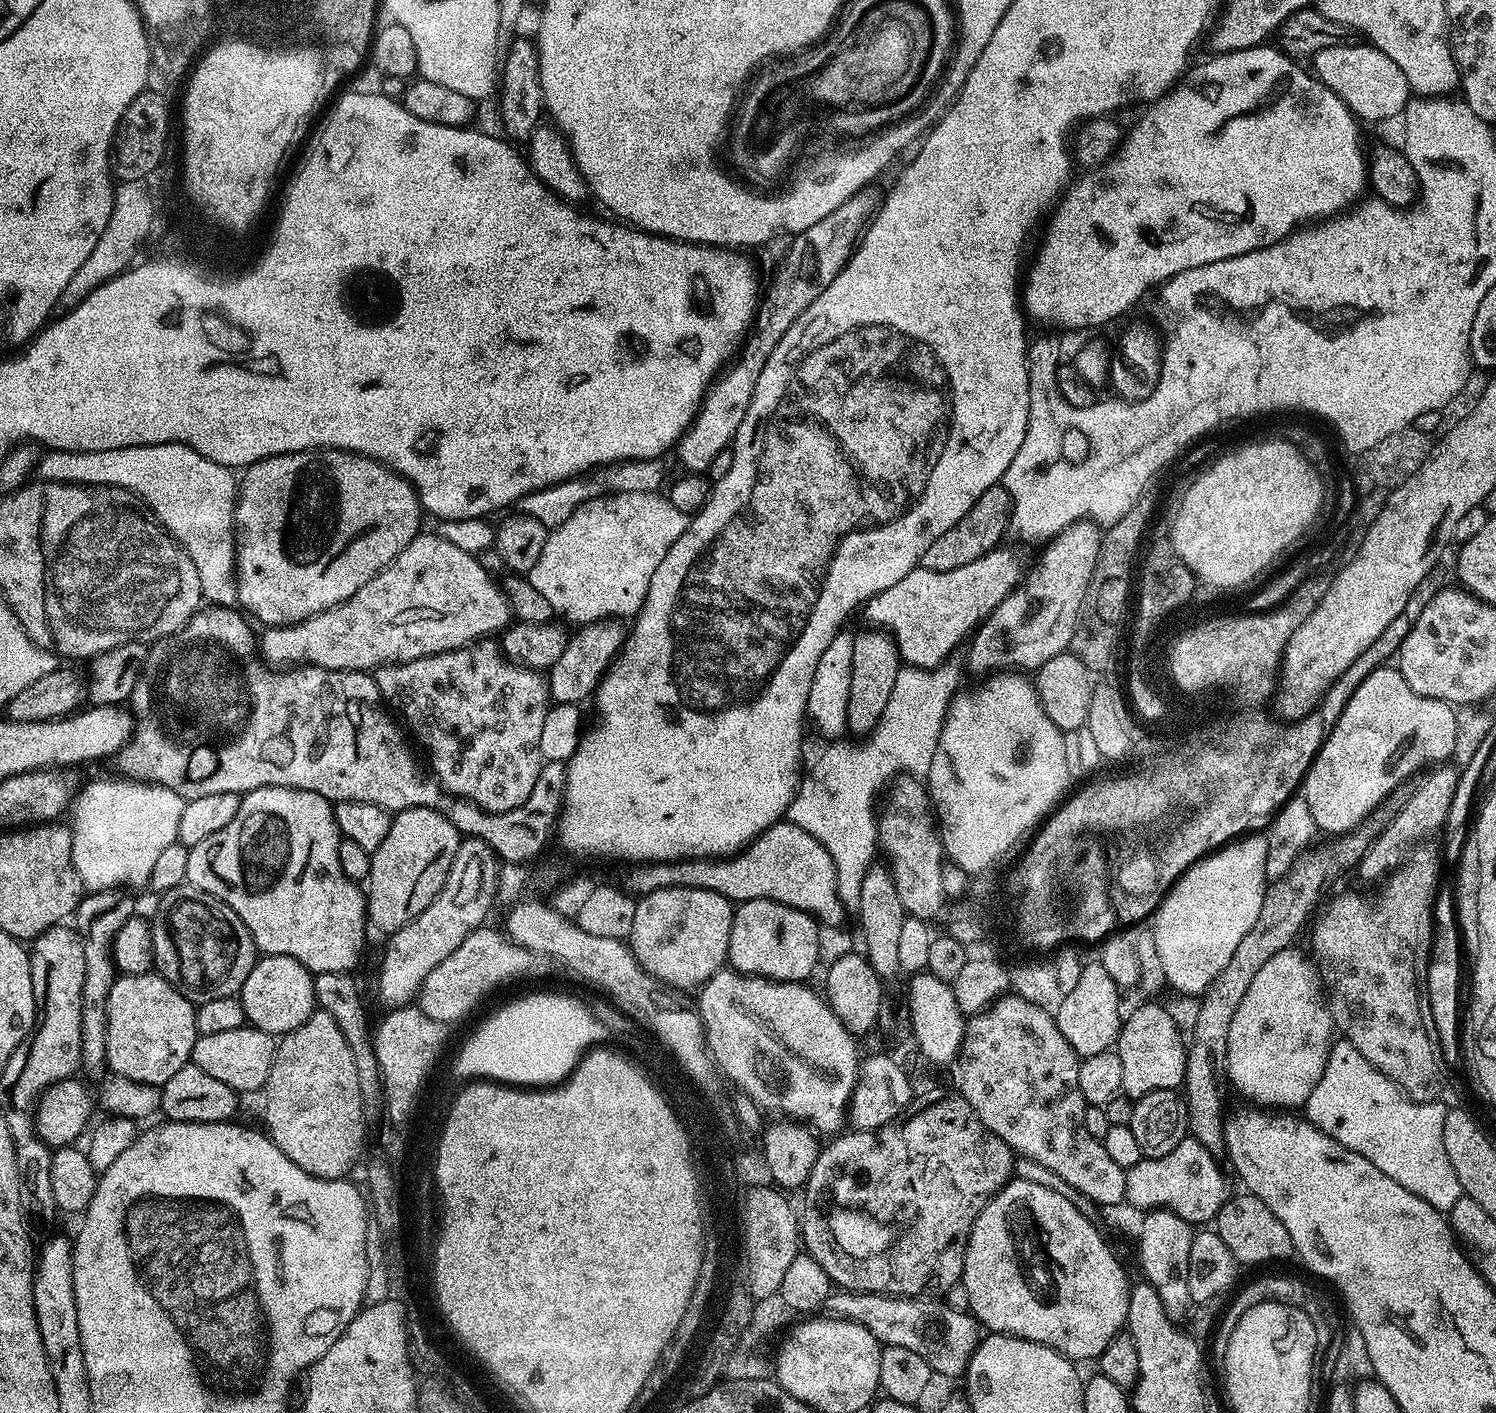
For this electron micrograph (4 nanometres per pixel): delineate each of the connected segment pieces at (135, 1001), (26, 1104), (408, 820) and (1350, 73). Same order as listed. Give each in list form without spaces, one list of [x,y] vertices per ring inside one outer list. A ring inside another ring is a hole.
[[[151,971],[117,975],[108,995],[108,1067],[145,1084],[163,1086],[192,1058],[197,1038],[196,1010],[173,981]]]
[[[57,922],[45,928],[30,944],[38,1023],[27,1041],[28,1053],[25,1056],[13,1055],[2,1069],[4,1088],[8,1091],[8,1108],[12,1112],[24,1112],[27,1108],[29,1111],[40,1092],[59,1080],[69,1079],[80,1066],[80,990],[84,955],[79,932],[75,927],[64,926]]]
[[[404,808],[395,813],[390,831],[382,838],[382,846],[378,846],[370,854],[370,870],[366,881],[366,916],[376,928],[381,928],[384,934],[397,932],[406,922],[418,918],[434,898],[442,890],[446,878],[450,874],[450,866],[454,862],[454,854],[458,854],[458,846],[462,833],[435,808]]]
[[[1337,42],[1322,50],[1314,58],[1314,75],[1334,94],[1338,94],[1352,115],[1364,120],[1384,120],[1405,111],[1410,99],[1406,74],[1398,68],[1398,62],[1371,42],[1343,44]]]

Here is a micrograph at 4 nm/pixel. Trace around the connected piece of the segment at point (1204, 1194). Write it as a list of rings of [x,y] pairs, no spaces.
[[[1185,1138],[1161,1156],[1141,1158],[1124,1173],[1127,1203],[1141,1210],[1167,1210],[1178,1214],[1187,1224],[1204,1226],[1215,1221],[1224,1201],[1229,1199],[1224,1172],[1216,1165],[1217,1157],[1202,1142]]]

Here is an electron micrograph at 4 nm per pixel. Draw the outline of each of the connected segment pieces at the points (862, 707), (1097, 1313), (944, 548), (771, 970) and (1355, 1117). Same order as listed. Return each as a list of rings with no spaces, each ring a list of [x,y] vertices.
[[[857,631],[855,633],[850,686],[852,703],[848,705],[849,733],[867,734],[871,732],[878,718],[882,718],[882,710],[886,710],[886,702],[890,699],[890,690],[894,690],[894,682],[898,682],[898,674],[902,667],[900,647],[897,641],[887,631],[885,632]]]
[[[1019,1178],[1009,1180],[1004,1188],[992,1197],[992,1201],[980,1211],[974,1222],[964,1255],[962,1283],[968,1292],[967,1307],[979,1321],[982,1321],[983,1327],[989,1333],[1017,1336],[1019,1340],[1045,1344],[1046,1347],[1061,1352],[1062,1355],[1073,1362],[1081,1362],[1080,1360],[1095,1361],[1106,1350],[1108,1343],[1115,1336],[1121,1335],[1122,1329],[1127,1325],[1132,1288],[1130,1283],[1128,1284],[1128,1276],[1124,1273],[1119,1258],[1112,1253],[1112,1248],[1104,1241],[1103,1234],[1080,1213],[1080,1208],[1075,1202],[1076,1200],[1073,1197],[1063,1196],[1054,1189],[1038,1185],[1037,1182],[1024,1181]]]
[[[1003,483],[990,486],[990,490],[978,497],[958,523],[950,526],[940,538],[934,538],[934,542],[930,542],[922,561],[923,567],[935,572],[945,572],[979,560],[995,549],[992,547],[999,542],[1004,530],[1006,532],[1009,529],[1011,518],[1012,499]]]
[[[745,900],[732,913],[727,963],[746,976],[807,981],[819,963],[820,927],[809,913],[778,900]]]
[[[1340,1038],[1333,1043],[1322,1078],[1310,1094],[1306,1105],[1306,1119],[1342,1146],[1374,1162],[1374,1166],[1394,1178],[1398,1186],[1406,1186],[1410,1194],[1418,1194],[1418,1198],[1430,1202],[1430,1206],[1447,1214],[1462,1193],[1458,1174],[1454,1174],[1454,1166],[1450,1166],[1450,1157],[1442,1142],[1442,1122],[1446,1111],[1445,1105],[1442,1105],[1440,1102],[1420,1104],[1417,1100],[1412,1100],[1391,1078],[1366,1062],[1366,1058],[1358,1054],[1358,1050],[1347,1038]]]

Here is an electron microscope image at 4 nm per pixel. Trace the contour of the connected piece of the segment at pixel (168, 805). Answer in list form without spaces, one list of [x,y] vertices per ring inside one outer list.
[[[115,779],[86,785],[76,800],[72,861],[81,885],[88,892],[147,885],[158,854],[178,840],[178,826],[186,803],[181,796],[160,784]]]

